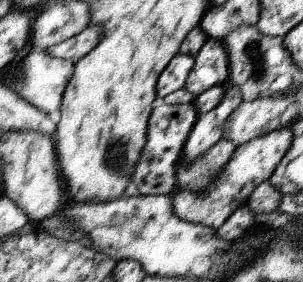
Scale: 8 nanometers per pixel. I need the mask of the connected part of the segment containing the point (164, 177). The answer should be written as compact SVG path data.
M185 87L177 89L163 99L165 104L154 108L149 117L147 142L131 179L141 194L155 196L174 191L177 184L176 170L179 155L182 155L185 141L199 117L192 102L194 96Z

